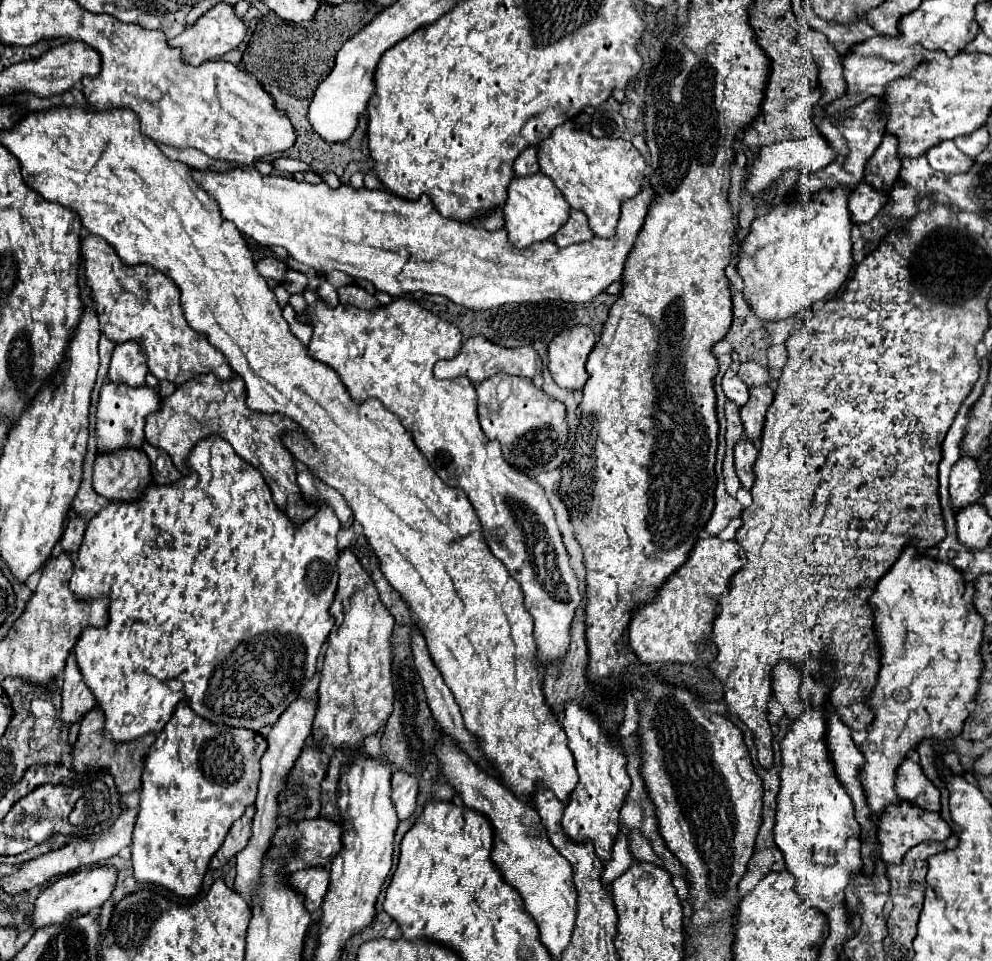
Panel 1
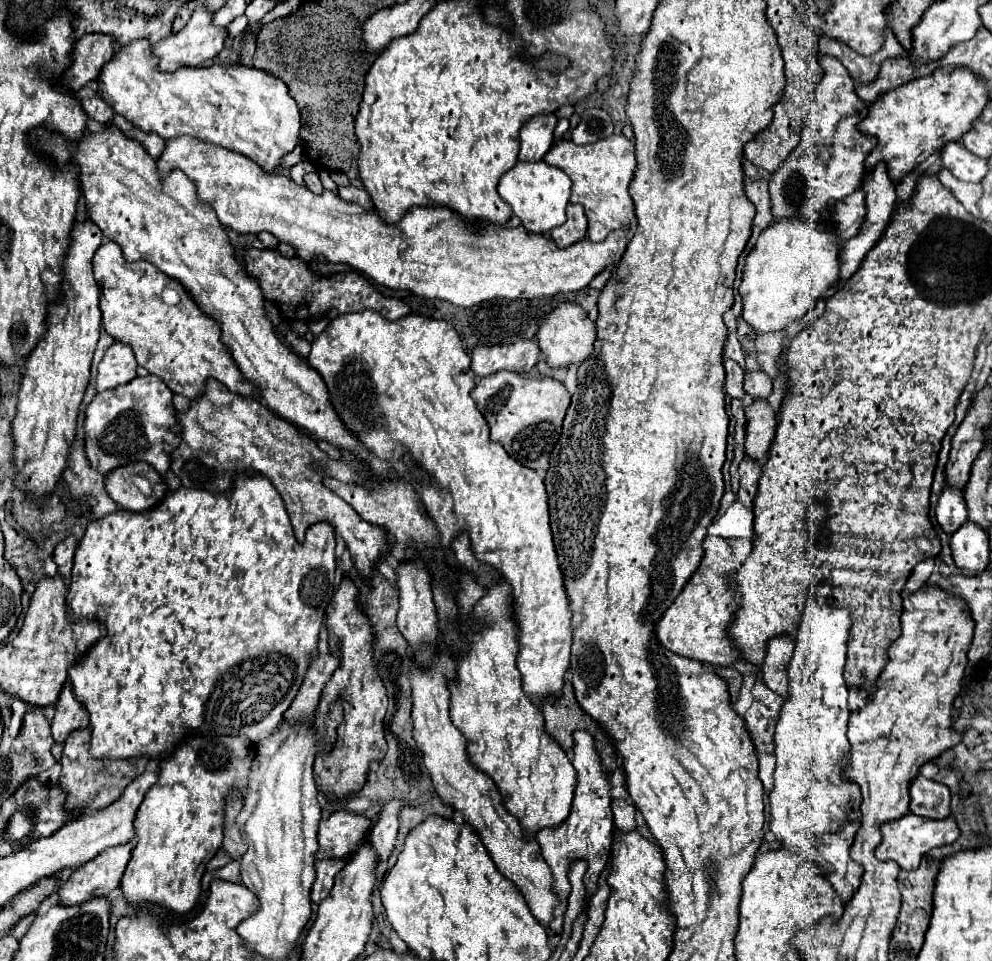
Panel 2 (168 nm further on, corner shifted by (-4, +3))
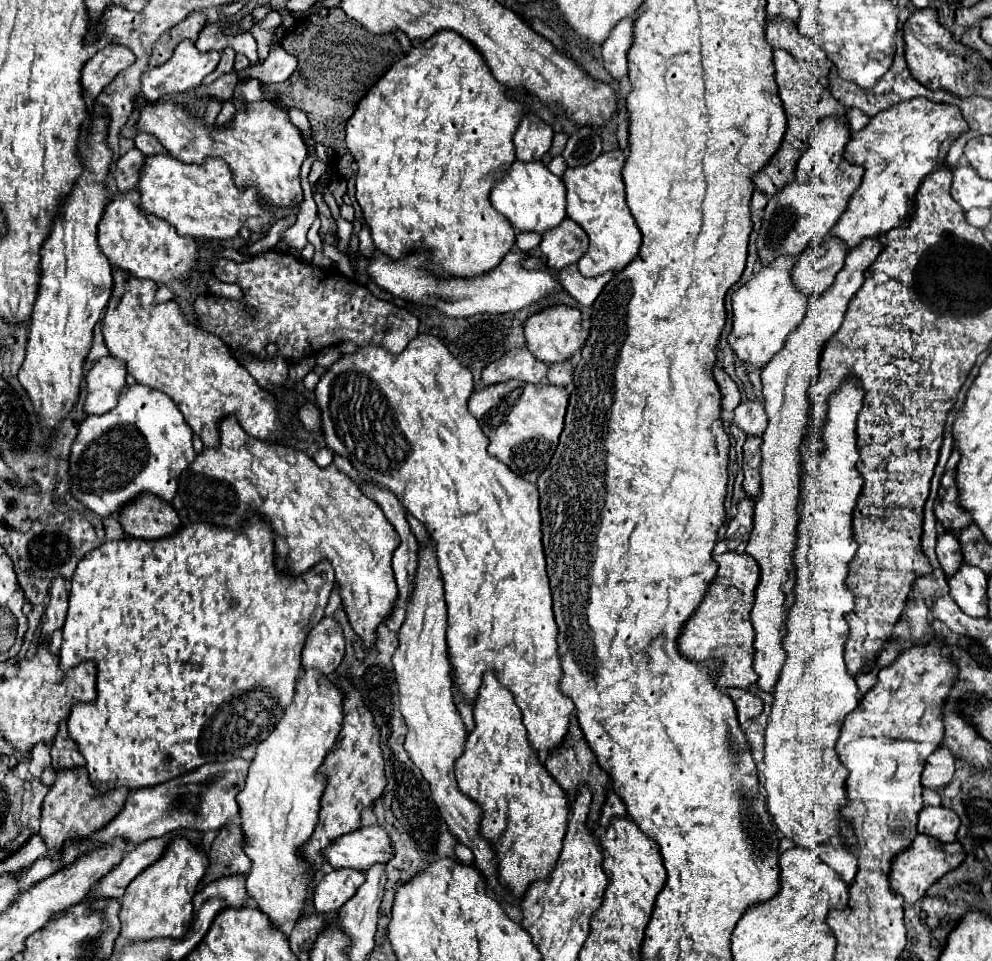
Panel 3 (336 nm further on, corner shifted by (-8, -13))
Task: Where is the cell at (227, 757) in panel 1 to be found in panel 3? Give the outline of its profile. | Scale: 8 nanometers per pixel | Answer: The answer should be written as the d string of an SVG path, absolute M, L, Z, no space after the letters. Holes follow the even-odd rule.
M175 838L161 860L143 870L125 890L121 898L121 938L129 942L153 940L153 938L181 938L193 918L193 896L199 880L207 870L205 852L189 840Z

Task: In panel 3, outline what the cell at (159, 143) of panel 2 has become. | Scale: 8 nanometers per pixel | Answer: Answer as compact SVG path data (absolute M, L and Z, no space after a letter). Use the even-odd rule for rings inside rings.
M131 148L127 154L123 154L119 160L117 160L117 170L115 170L115 182L117 182L117 190L121 194L133 190L137 186L137 180L139 180L139 168L143 164L145 156L137 150L137 148Z

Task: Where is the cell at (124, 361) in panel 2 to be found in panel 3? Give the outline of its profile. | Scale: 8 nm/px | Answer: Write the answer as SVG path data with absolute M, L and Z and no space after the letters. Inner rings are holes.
M113 356L107 358L99 358L95 360L93 368L85 374L85 388L87 388L87 396L85 396L85 414L105 414L107 410L111 410L115 406L115 402L119 400L119 392L125 386L125 364Z

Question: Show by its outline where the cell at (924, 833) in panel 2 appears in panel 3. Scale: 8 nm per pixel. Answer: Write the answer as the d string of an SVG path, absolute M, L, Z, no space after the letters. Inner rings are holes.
M919 834L913 844L909 846L909 850L901 852L891 866L891 888L895 890L895 894L903 896L903 900L907 904L915 904L917 900L921 900L927 894L927 888L941 876L945 876L947 872L951 872L955 866L959 866L965 860L965 852L961 848L959 842L953 844L937 844L935 838L929 838L925 834Z

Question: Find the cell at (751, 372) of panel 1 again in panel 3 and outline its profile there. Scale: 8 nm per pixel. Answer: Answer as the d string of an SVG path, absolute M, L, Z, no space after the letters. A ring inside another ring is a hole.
M745 400L733 410L733 414L735 414L733 424L739 426L747 436L763 436L767 428L767 414L761 402Z

